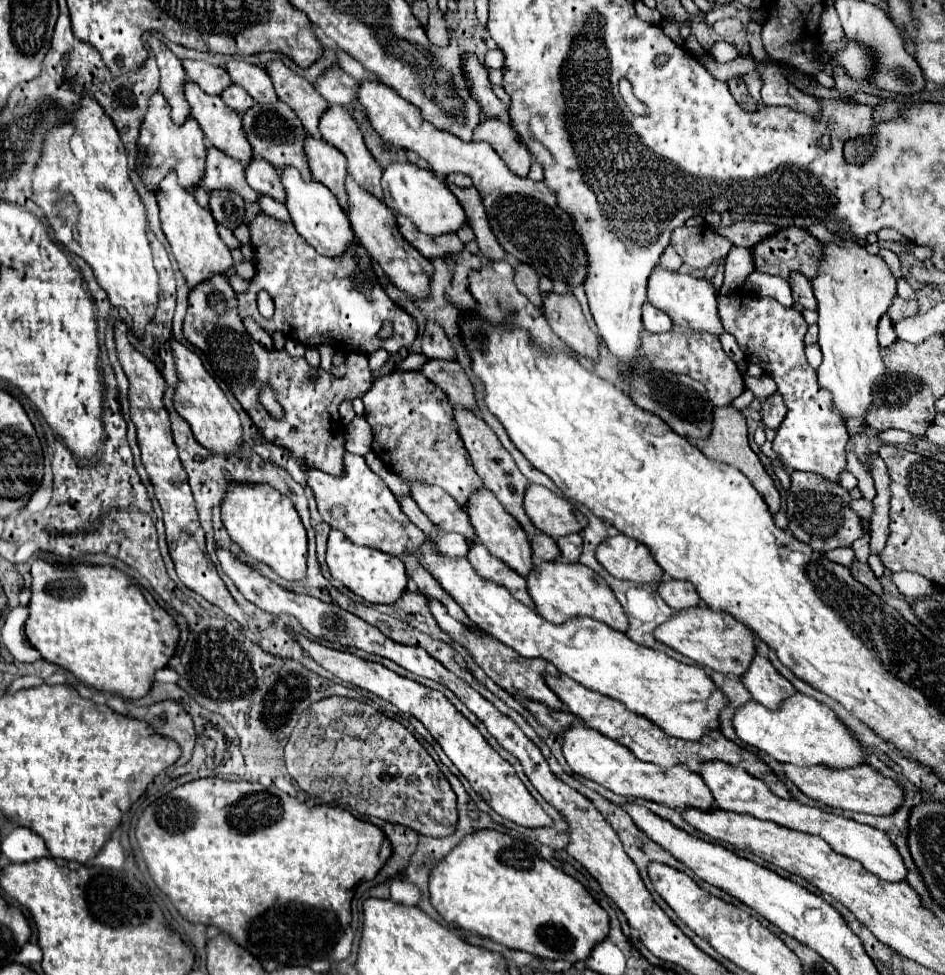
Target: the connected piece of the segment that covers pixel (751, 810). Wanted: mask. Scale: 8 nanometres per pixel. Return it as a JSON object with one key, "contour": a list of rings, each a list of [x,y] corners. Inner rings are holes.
{"contour":[[[701,761],[699,775],[703,777],[705,785],[711,789],[715,807],[725,809],[725,811],[735,811],[735,813],[747,813],[757,819],[773,821],[773,823],[793,829],[793,831],[821,835],[821,839],[825,839],[835,853],[857,859],[867,871],[875,873],[877,877],[881,877],[885,881],[903,881],[905,879],[907,869],[901,861],[901,855],[897,853],[897,847],[891,845],[889,837],[885,833],[881,833],[879,829],[861,825],[853,819],[845,819],[841,815],[823,811],[819,807],[803,805],[795,799],[781,799],[781,797],[773,795],[765,783],[761,783],[755,777],[749,777],[749,773],[745,773],[745,769],[737,769],[725,761]]]}

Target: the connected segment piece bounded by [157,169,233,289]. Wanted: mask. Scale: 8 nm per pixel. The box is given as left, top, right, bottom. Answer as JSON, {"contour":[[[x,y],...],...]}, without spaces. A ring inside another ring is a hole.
{"contour":[[[171,169],[165,179],[159,183],[157,187],[157,203],[161,209],[161,225],[163,225],[163,233],[171,245],[173,257],[177,259],[177,265],[183,273],[183,277],[187,279],[189,289],[193,289],[197,283],[205,281],[211,273],[225,273],[227,269],[231,269],[233,259],[229,253],[229,247],[221,241],[219,233],[217,233],[217,223],[213,221],[213,215],[209,213],[209,209],[201,207],[193,193],[185,187],[181,187],[177,183],[177,175]]]}

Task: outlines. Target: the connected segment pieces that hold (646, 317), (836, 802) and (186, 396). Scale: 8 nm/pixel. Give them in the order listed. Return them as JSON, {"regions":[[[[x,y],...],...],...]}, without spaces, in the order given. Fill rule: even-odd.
{"regions":[[[[645,303],[643,305],[643,325],[651,333],[663,333],[671,329],[673,321],[665,313],[661,313],[657,307],[653,307],[651,303]]],[[[781,763],[785,777],[791,779],[807,797],[825,803],[829,807],[847,809],[847,811],[859,811],[859,813],[871,813],[871,815],[889,815],[897,805],[903,801],[903,791],[899,785],[877,773],[869,765],[855,765],[855,767],[827,767],[827,765],[811,765],[811,767],[797,767],[791,763]]],[[[171,339],[177,371],[179,371],[179,387],[173,397],[177,413],[191,425],[195,439],[209,451],[221,453],[221,455],[235,455],[243,449],[243,425],[239,421],[237,411],[227,401],[221,387],[215,383],[215,379],[205,371],[201,359],[175,339]]]]}

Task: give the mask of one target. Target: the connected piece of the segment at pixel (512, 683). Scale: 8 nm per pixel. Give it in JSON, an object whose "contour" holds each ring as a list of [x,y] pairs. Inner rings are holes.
{"contour":[[[429,599],[427,603],[431,615],[435,617],[435,621],[439,623],[439,627],[453,639],[457,641],[461,647],[465,647],[469,651],[469,655],[475,659],[475,663],[485,671],[487,677],[491,677],[501,689],[505,689],[509,695],[513,697],[523,697],[523,699],[537,699],[541,703],[545,703],[547,707],[551,709],[563,709],[563,703],[559,701],[559,697],[547,689],[545,681],[543,681],[543,673],[551,671],[551,675],[559,675],[557,669],[553,669],[553,665],[549,665],[549,661],[541,659],[541,657],[535,657],[535,659],[527,659],[527,657],[521,657],[517,655],[513,649],[509,649],[507,645],[501,645],[501,641],[497,641],[495,637],[491,637],[489,633],[481,631],[481,629],[471,629],[471,627],[465,627],[463,623],[459,623],[455,617],[451,617],[445,609],[445,605],[437,599]]]}

